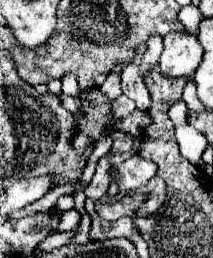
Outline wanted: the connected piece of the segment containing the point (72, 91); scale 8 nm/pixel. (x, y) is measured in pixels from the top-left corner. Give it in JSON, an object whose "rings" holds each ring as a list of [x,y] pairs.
{"rings":[[[67,73],[61,81],[63,81],[63,93],[65,93],[65,95],[71,95],[71,97],[79,97],[79,95],[81,95],[81,89],[79,89],[79,85],[77,85],[75,75]]]}

